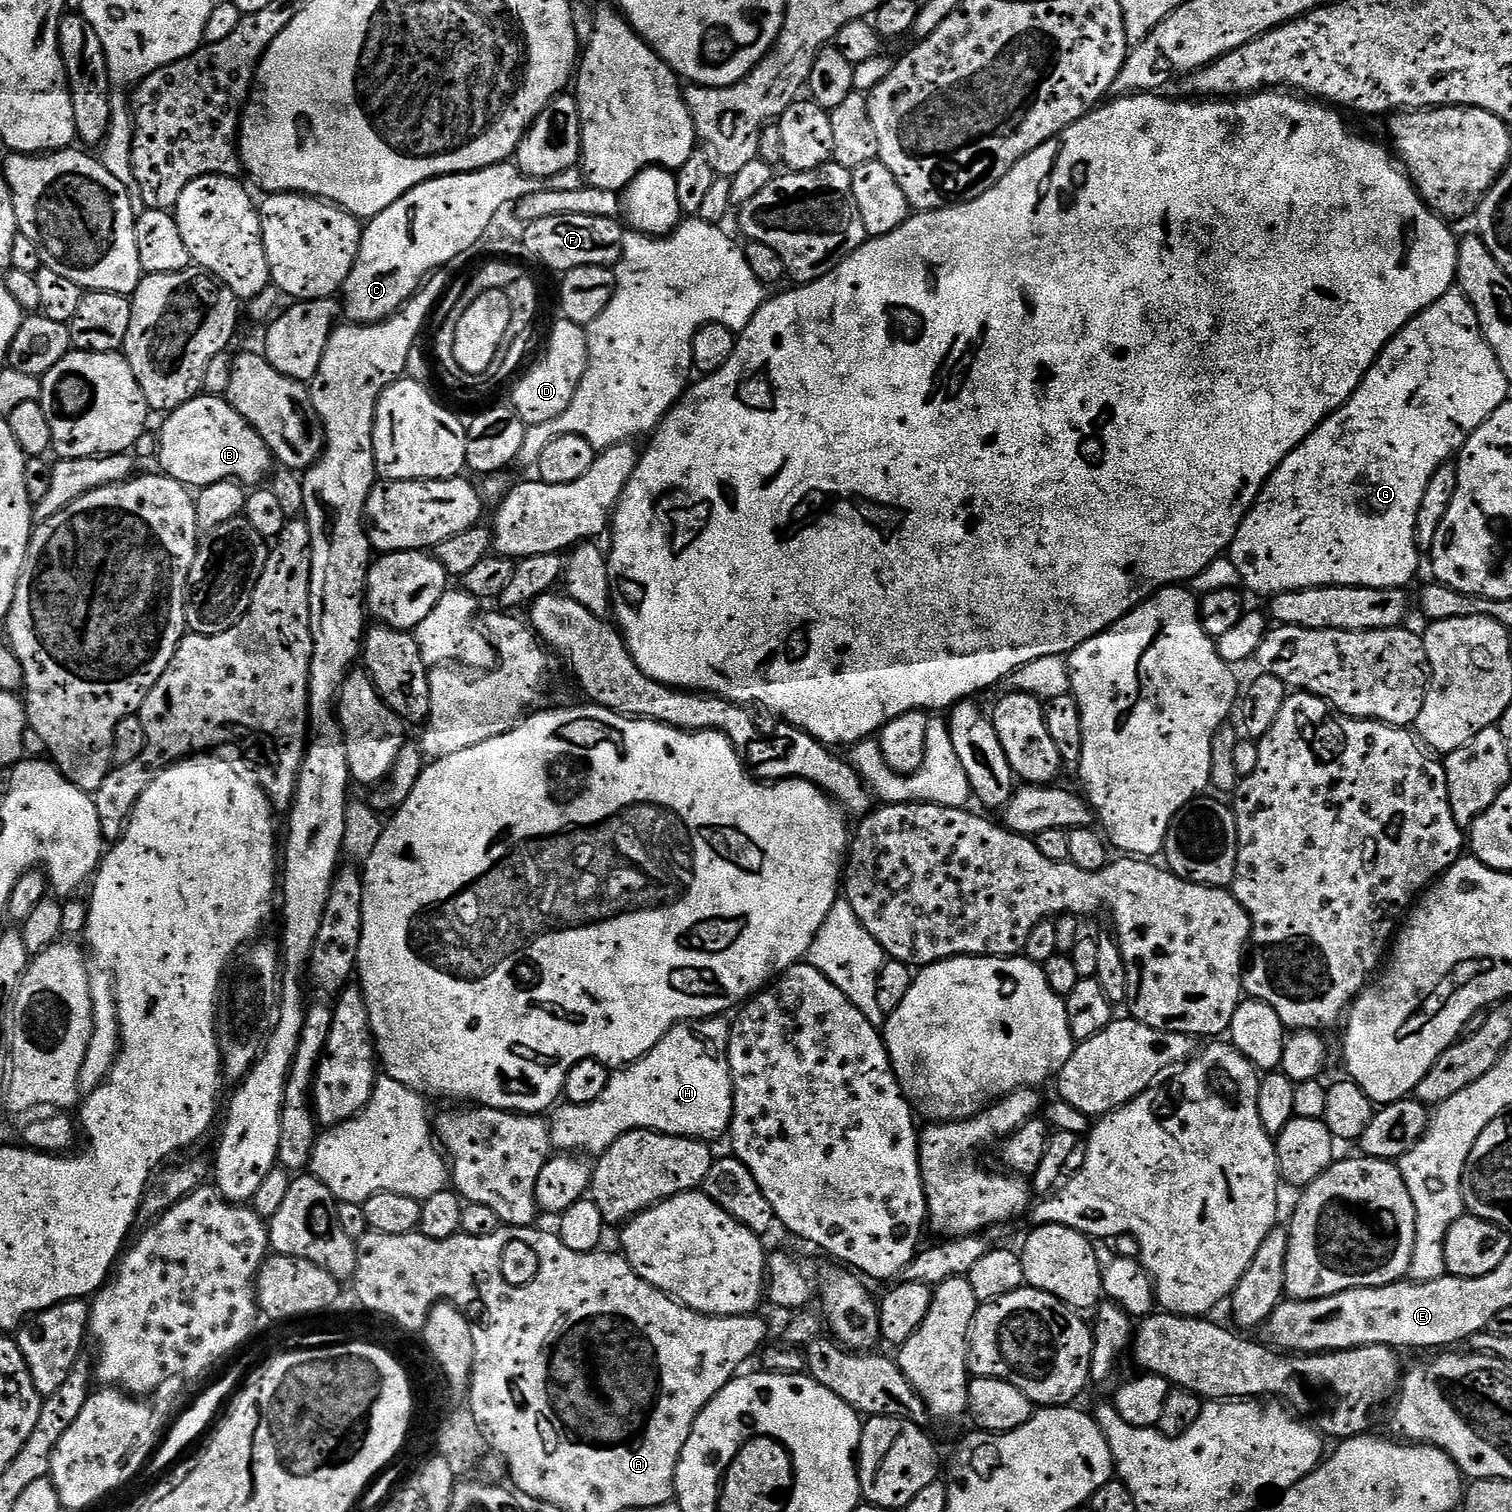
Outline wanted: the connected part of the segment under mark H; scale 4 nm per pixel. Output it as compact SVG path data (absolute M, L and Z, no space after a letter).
M724 1018L686 1020L674 1025L640 1060L613 1071L606 1090L594 1102L585 1104L561 1103L551 1113L552 1147L564 1154L599 1154L605 1152L622 1134L639 1128L665 1132L671 1136L688 1136L692 1140L716 1142L732 1126L732 1075L728 1061L730 1024Z

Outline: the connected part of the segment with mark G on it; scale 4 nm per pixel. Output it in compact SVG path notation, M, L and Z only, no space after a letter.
M1454 286L1442 294L1427 308L1415 316L1401 332L1380 352L1380 357L1370 366L1362 378L1358 390L1340 409L1317 426L1313 432L1270 474L1264 488L1256 495L1256 501L1238 526L1236 536L1230 545L1230 558L1238 566L1243 587L1252 592L1261 592L1265 598L1278 592L1297 592L1303 588L1404 588L1416 576L1420 568L1421 549L1416 547L1416 519L1418 506L1422 506L1422 494L1426 494L1426 485L1434 478L1438 466L1449 463L1463 448L1469 434L1478 430L1482 422L1498 410L1509 399L1510 383L1499 365L1494 350L1487 344L1479 328L1474 306L1467 300L1467 294L1459 286Z

